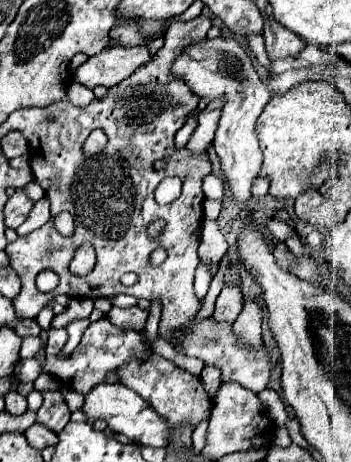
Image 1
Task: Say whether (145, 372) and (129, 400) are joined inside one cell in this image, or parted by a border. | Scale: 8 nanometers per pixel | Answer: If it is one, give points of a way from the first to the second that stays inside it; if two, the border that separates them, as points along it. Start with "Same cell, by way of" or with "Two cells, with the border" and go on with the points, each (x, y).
Two cells, with the border (119, 382), (136, 391), (144, 401), (147, 401), (160, 415), (163, 415), (172, 431)

